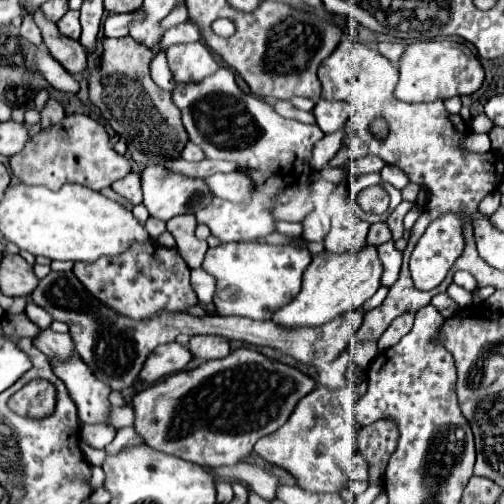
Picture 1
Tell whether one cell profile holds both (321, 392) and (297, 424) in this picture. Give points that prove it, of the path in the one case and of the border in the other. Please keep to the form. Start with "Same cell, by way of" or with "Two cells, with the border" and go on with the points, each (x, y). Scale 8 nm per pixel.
Same cell, by way of (303, 405)

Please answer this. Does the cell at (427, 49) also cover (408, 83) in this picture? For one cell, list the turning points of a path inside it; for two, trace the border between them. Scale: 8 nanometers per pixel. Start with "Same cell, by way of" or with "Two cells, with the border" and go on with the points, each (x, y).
Same cell, by way of (417, 71)

